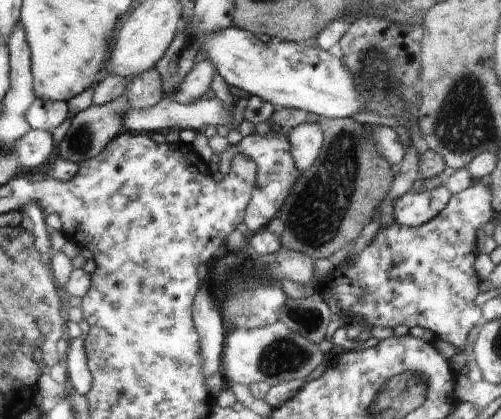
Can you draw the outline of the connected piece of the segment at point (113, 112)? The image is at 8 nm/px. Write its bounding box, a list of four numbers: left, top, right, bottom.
[58,97,128,164]

